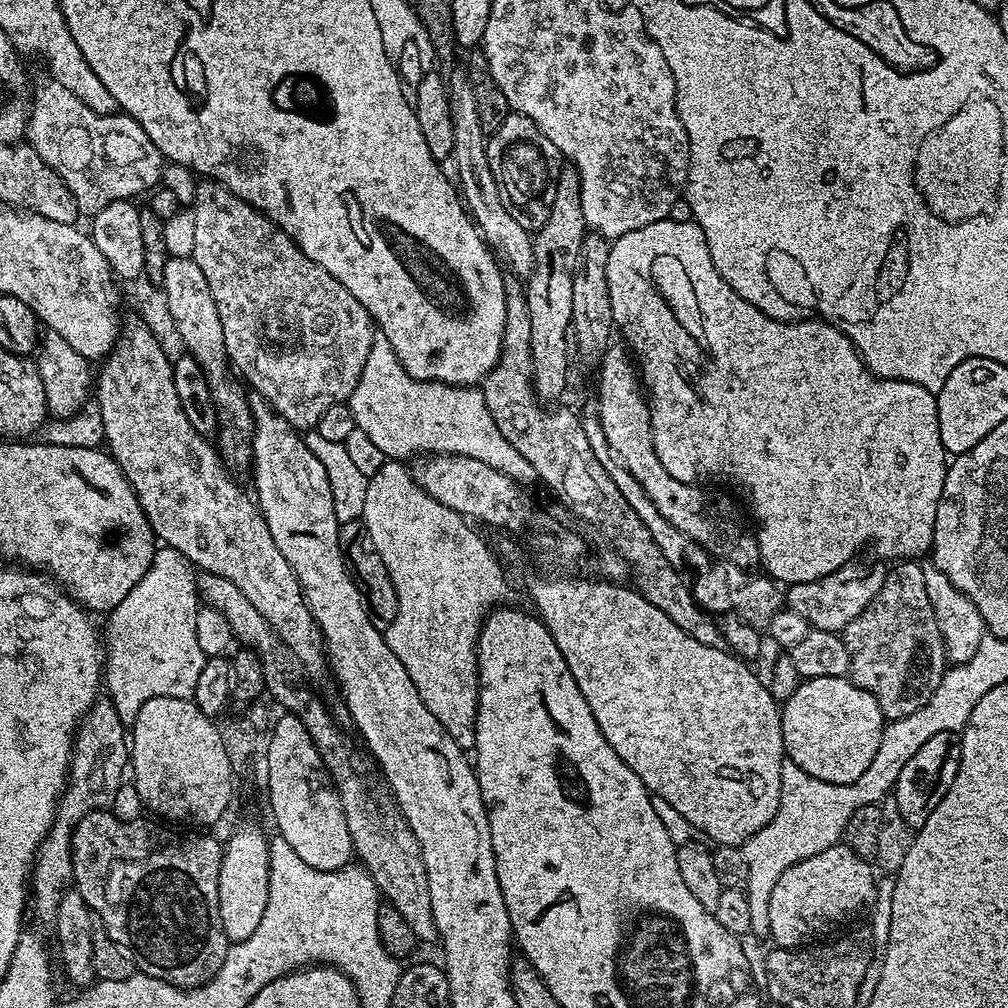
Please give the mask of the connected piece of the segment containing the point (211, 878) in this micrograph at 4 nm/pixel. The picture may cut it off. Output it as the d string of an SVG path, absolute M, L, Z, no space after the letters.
M99 810L86 814L78 826L73 831L72 836L72 862L73 862L73 881L75 891L82 894L82 898L92 909L95 919L99 921L105 932L119 948L124 949L129 956L136 962L137 969L143 975L150 978L158 978L162 982L172 984L176 988L185 990L190 988L201 988L206 982L210 982L218 970L222 970L222 962L226 962L230 943L226 934L223 932L222 921L219 917L218 906L218 880L219 871L222 869L223 854L225 845L214 837L207 836L204 830L184 830L188 832L175 832L175 827L166 826L163 823L151 824L145 818L134 821L120 820L110 810Z

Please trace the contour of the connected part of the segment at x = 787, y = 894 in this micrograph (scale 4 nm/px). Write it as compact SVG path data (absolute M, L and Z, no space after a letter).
M843 842L790 865L774 882L774 894L770 894L766 927L772 935L771 943L777 948L803 948L823 937L823 932L854 919L876 900L875 875L873 865Z

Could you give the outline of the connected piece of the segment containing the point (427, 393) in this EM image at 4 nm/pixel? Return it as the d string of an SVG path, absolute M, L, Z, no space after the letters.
M373 335L370 358L366 358L366 366L358 378L358 386L354 386L352 396L346 403L353 412L358 428L374 430L375 443L389 461L404 462L407 461L407 456L415 457L417 454L465 456L478 458L478 462L486 462L486 466L498 470L503 476L509 476L511 480L525 482L524 480L533 479L530 462L526 462L515 443L502 438L502 430L494 426L494 418L490 418L490 410L486 410L484 393L479 387L438 384L435 380L415 380L413 376L406 374L390 342L386 342L384 336Z

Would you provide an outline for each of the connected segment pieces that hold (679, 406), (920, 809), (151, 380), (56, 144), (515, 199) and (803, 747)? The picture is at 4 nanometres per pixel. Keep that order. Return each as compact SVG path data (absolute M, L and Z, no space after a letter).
M691 218L676 219L650 222L650 226L642 226L642 230L630 230L630 234L622 234L617 240L611 241L609 261L606 262L612 323L615 331L624 335L623 343L630 349L638 365L638 375L648 402L658 462L662 462L662 467L673 478L678 478L678 482L694 484L708 482L704 480L729 480L730 483L737 484L752 503L752 516L756 519L754 535L763 571L781 585L814 582L826 574L834 574L834 570L853 563L859 557L856 555L867 544L884 562L908 562L913 558L920 558L916 556L927 557L932 550L938 502L942 498L942 486L950 463L938 434L936 393L914 382L882 380L875 376L864 365L859 350L852 345L848 335L826 320L775 320L762 314L758 306L743 300L724 281L722 274L718 274L714 258L710 258L710 250L706 246L706 234L702 234L696 221Z
M954 732L935 734L906 763L895 784L894 799L898 802L898 810L902 810L902 818L906 818L913 830L920 829L926 818L934 814L938 802L946 798L946 790L950 790L959 769L960 736Z
M135 322L123 325L120 335L116 337L116 345L104 357L94 380L94 404L96 400L100 407L97 409L102 418L107 451L118 462L130 486L136 491L138 502L157 541L181 552L189 564L200 572L212 572L234 582L234 586L238 586L238 590L250 598L258 614L270 622L278 638L292 652L293 661L302 665L307 679L320 680L324 672L326 676L329 671L324 639L318 622L314 622L306 606L298 578L294 570L290 570L290 562L282 558L282 550L274 546L274 538L270 538L270 526L266 526L255 499L249 493L247 496L224 473L226 465L219 451L190 426L189 419L179 405L177 391L174 390L172 363L145 324Z
M49 79L47 83L37 92L35 89L34 111L28 117L26 132L38 155L48 161L50 170L54 170L70 190L81 217L97 216L103 208L110 206L110 202L132 200L139 192L147 193L161 183L166 167L164 155L158 146L154 146L154 142L150 142L150 134L142 130L133 116L103 116L74 98L74 94L70 94L70 90L66 90L57 80Z
M509 114L506 122L487 137L486 143L490 174L494 174L502 206L510 210L510 218L514 218L518 226L534 234L546 222L554 202L556 180L562 167L560 151L530 118L515 114Z
M843 676L807 678L797 684L794 694L790 694L790 698L783 701L780 721L785 757L806 770L806 774L834 784L849 784L866 772L866 768L874 762L874 756L878 753L886 725L884 715L880 713L878 702L873 696Z

